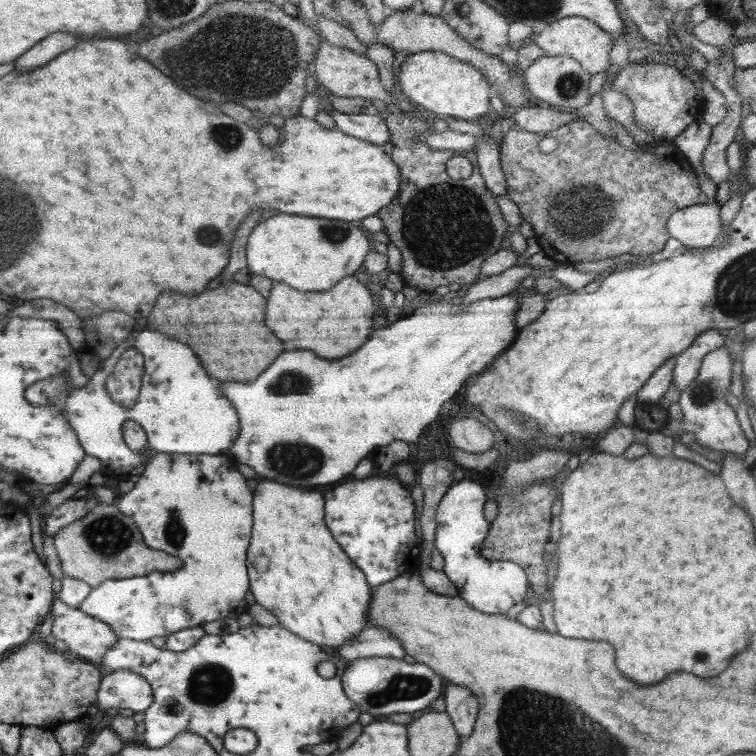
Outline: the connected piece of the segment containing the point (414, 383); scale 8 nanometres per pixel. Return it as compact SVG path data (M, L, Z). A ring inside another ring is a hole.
M511 295L467 305L442 300L428 302L394 324L378 328L372 332L366 346L362 344L352 356L334 362L318 358L310 350L282 352L252 384L226 382L220 386L235 406L239 418L240 434L229 448L228 456L232 456L235 463L254 468L253 474L256 472L280 484L302 489L346 478L376 447L388 446L396 440L410 443L422 439L426 426L440 415L444 402L461 395L466 380L486 370L490 362L515 340L517 304L519 298ZM286 372L288 392L282 386Z

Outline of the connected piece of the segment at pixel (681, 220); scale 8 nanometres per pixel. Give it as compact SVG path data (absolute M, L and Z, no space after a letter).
M710 202L676 210L667 222L669 236L680 240L684 247L714 247L724 235L720 211L717 203Z

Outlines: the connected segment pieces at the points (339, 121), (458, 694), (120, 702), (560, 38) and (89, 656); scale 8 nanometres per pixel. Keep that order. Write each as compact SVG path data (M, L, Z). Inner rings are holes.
M332 109L329 114L336 121L335 129L348 136L378 145L385 145L390 140L389 126L379 113L348 114Z
M445 683L443 692L446 712L453 722L456 734L460 738L472 735L474 723L479 713L479 704L476 696L464 686Z
M128 670L104 673L97 694L99 712L118 708L144 713L154 702L155 694L140 674Z
M566 17L551 22L541 32L537 32L534 44L537 44L546 56L566 55L575 58L581 67L591 75L604 72L610 66L609 54L613 47L612 37L587 18Z
M60 597L54 598L51 613L54 618L51 634L56 639L64 640L70 652L77 654L88 663L100 666L105 652L108 652L119 639L109 624L82 612L79 608L68 606Z

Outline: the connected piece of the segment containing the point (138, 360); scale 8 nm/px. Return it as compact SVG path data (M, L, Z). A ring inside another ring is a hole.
M135 348L125 350L105 382L106 390L116 404L132 406L137 401L144 372L143 356Z

